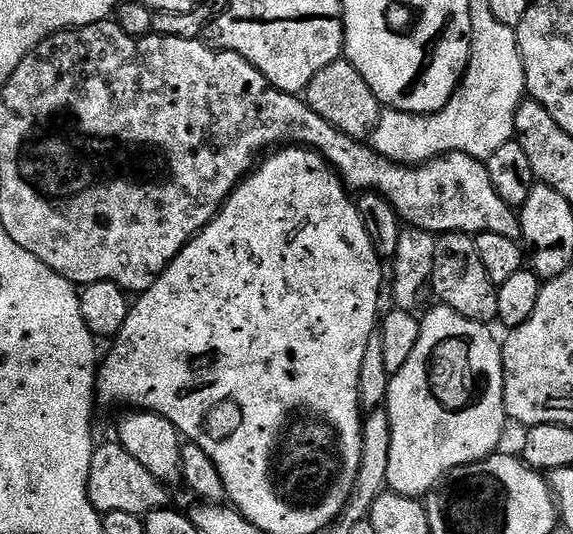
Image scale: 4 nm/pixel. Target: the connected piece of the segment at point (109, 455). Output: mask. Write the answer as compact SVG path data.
M112 440L105 446L97 445L90 464L88 499L95 510L101 515L110 512L130 512L147 516L151 510L162 510L169 505L165 483L160 482L119 441Z

